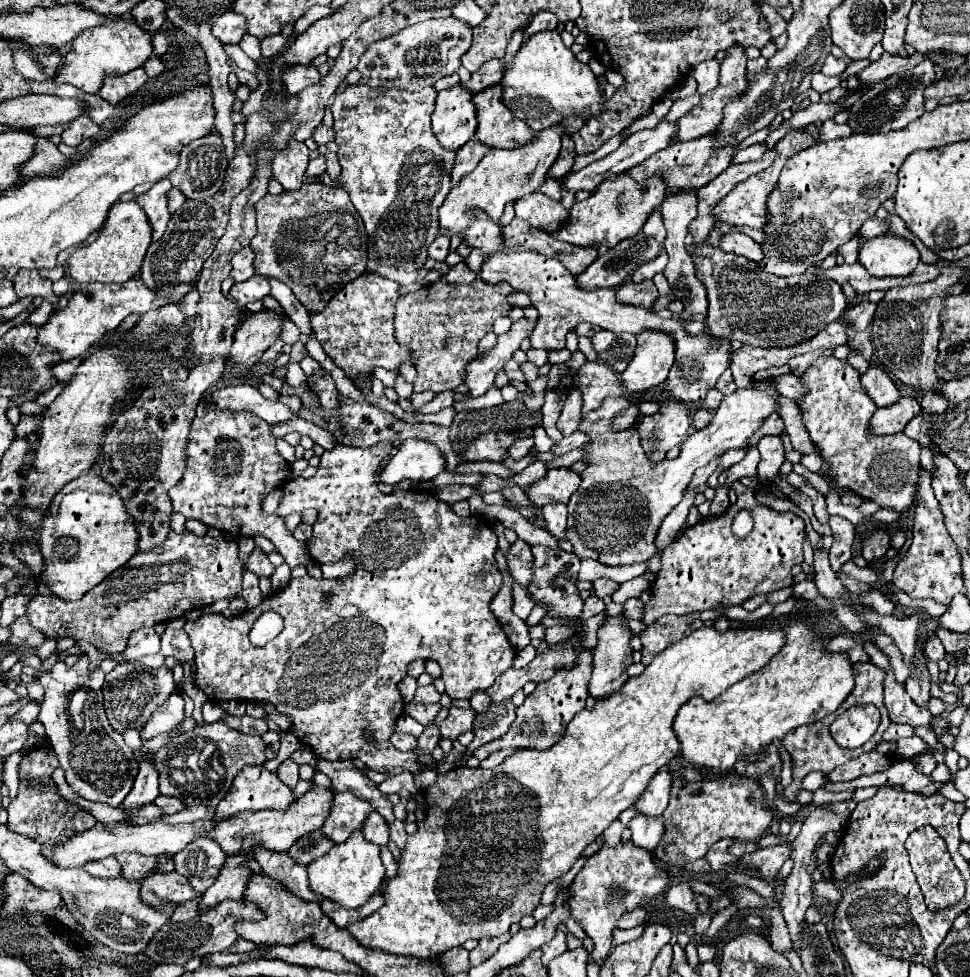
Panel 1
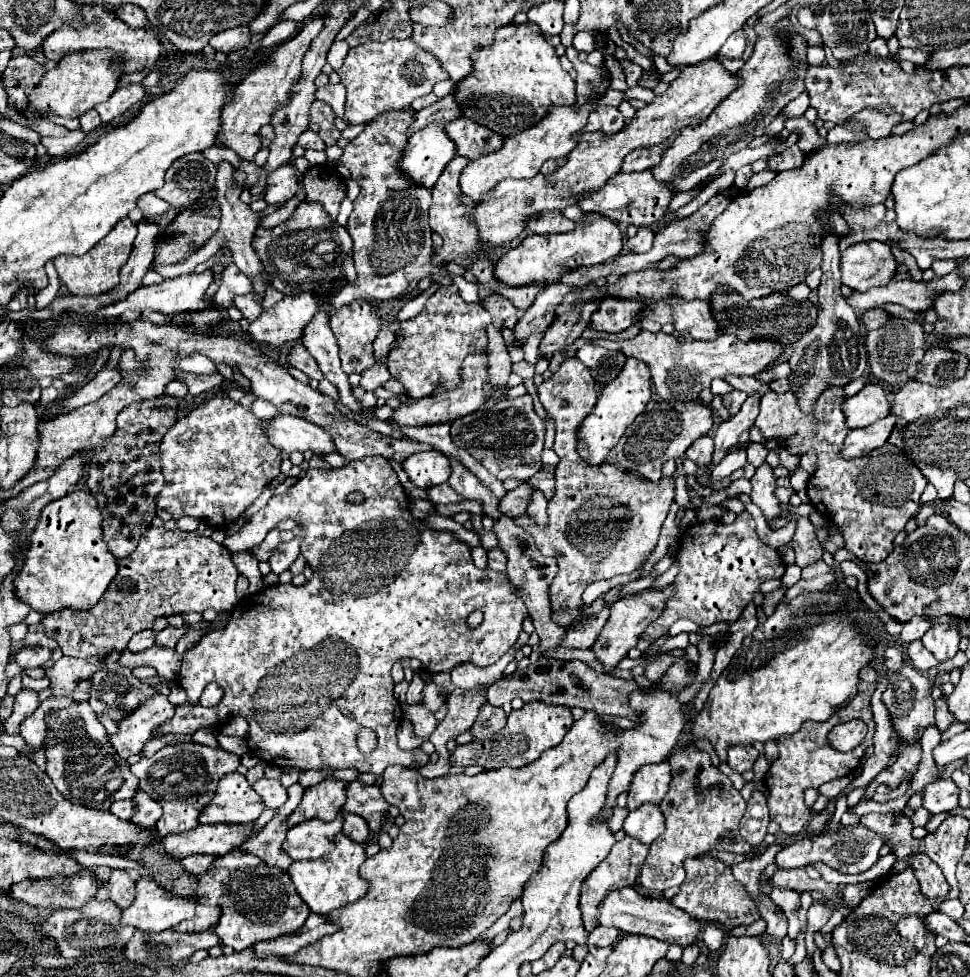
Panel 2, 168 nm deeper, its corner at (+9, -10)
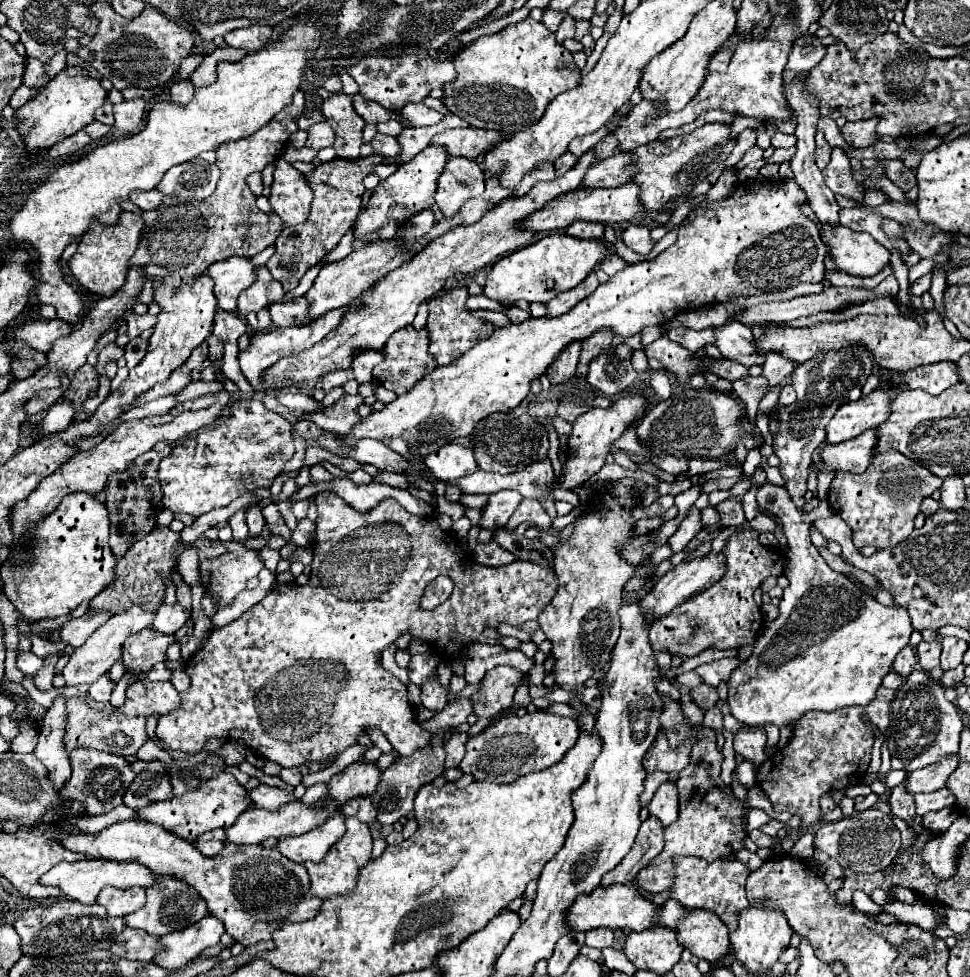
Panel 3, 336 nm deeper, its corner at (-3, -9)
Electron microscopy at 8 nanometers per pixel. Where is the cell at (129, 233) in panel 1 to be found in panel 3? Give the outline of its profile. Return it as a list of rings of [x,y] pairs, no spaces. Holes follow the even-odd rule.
[[[131,211],[121,213],[121,221],[117,225],[111,225],[109,229],[105,229],[105,225],[93,223],[93,229],[89,229],[89,233],[85,233],[85,237],[81,239],[81,243],[77,247],[77,253],[69,259],[69,267],[71,267],[71,273],[75,275],[75,279],[85,289],[89,289],[91,293],[97,293],[101,297],[109,297],[109,295],[117,293],[127,279],[129,259],[137,251],[143,227],[145,227],[145,221]]]

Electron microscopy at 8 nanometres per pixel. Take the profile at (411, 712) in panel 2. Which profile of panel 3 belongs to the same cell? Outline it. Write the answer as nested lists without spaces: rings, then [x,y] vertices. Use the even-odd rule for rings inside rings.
[[[433,675],[429,681],[425,681],[425,685],[421,685],[421,703],[425,709],[439,713],[445,709],[447,705],[447,691],[439,685],[437,675]]]

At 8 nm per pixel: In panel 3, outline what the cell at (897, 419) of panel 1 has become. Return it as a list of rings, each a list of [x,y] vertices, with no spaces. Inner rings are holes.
[[[869,429],[865,433],[861,433],[855,439],[849,439],[845,443],[839,445],[827,445],[821,453],[823,459],[823,467],[817,467],[817,471],[825,469],[825,471],[849,471],[849,473],[865,473],[865,469],[869,467],[875,447],[877,447],[879,435],[877,429]]]

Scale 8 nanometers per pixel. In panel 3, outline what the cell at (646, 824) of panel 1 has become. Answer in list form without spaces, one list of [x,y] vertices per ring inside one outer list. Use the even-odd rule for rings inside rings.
[[[663,783],[659,785],[655,797],[649,803],[649,815],[657,817],[663,827],[669,827],[679,817],[679,801],[677,801],[677,785]]]

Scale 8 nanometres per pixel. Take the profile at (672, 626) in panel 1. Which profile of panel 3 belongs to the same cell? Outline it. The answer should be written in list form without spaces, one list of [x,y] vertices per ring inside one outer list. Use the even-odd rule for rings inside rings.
[[[719,659],[719,661],[713,661],[713,663],[705,663],[705,665],[699,665],[695,669],[695,673],[703,679],[703,683],[711,685],[711,687],[717,687],[721,681],[727,681],[731,671],[739,665],[737,659]]]

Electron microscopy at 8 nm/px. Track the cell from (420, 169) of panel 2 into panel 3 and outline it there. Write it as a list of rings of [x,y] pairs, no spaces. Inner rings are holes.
[[[429,145],[425,147],[421,153],[417,153],[411,161],[401,163],[399,169],[389,175],[385,181],[381,181],[373,195],[371,201],[367,203],[367,207],[359,213],[355,225],[353,225],[353,233],[355,237],[363,237],[365,241],[373,241],[377,237],[393,237],[397,225],[401,225],[407,217],[411,217],[417,211],[429,209],[435,203],[435,191],[437,191],[437,181],[445,169],[445,163],[451,159],[451,155],[437,145]]]

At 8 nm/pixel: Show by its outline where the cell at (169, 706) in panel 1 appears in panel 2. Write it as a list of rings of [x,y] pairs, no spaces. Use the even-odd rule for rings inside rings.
[[[155,694],[149,698],[149,702],[143,702],[133,710],[133,714],[127,714],[119,724],[117,732],[109,734],[109,742],[113,744],[113,750],[127,760],[131,754],[139,754],[145,746],[145,742],[153,736],[153,732],[173,718],[175,706],[167,700],[163,694]]]

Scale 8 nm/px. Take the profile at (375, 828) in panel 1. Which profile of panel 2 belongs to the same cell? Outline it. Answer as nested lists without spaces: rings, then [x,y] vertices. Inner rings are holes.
[[[341,812],[343,814],[343,832],[353,838],[359,844],[365,844],[369,840],[369,826],[367,822],[357,816],[357,814],[349,814],[349,812]]]

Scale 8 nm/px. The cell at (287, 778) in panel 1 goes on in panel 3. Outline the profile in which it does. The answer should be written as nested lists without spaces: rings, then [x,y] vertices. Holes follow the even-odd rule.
[[[259,785],[249,791],[253,797],[253,807],[257,809],[281,809],[283,805],[289,805],[295,801],[291,789],[283,787],[271,787],[271,785]]]

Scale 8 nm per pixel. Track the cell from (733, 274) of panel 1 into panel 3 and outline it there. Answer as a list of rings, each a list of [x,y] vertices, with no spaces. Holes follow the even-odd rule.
[[[820,131],[816,133],[816,150],[815,150],[815,163],[819,169],[825,169],[829,163],[829,143],[827,143],[824,134]]]

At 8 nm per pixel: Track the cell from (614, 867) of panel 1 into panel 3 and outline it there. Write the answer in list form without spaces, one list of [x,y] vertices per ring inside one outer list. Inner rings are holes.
[[[649,817],[647,821],[641,823],[635,845],[625,855],[625,859],[615,869],[603,875],[601,887],[631,883],[637,877],[637,873],[661,853],[661,849],[663,849],[663,825],[655,817]]]

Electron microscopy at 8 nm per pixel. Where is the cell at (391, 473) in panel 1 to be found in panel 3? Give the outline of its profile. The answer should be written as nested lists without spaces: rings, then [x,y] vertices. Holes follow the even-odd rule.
[[[445,445],[435,453],[425,455],[425,465],[443,483],[453,483],[477,471],[477,461],[473,457],[473,451],[463,445]]]

